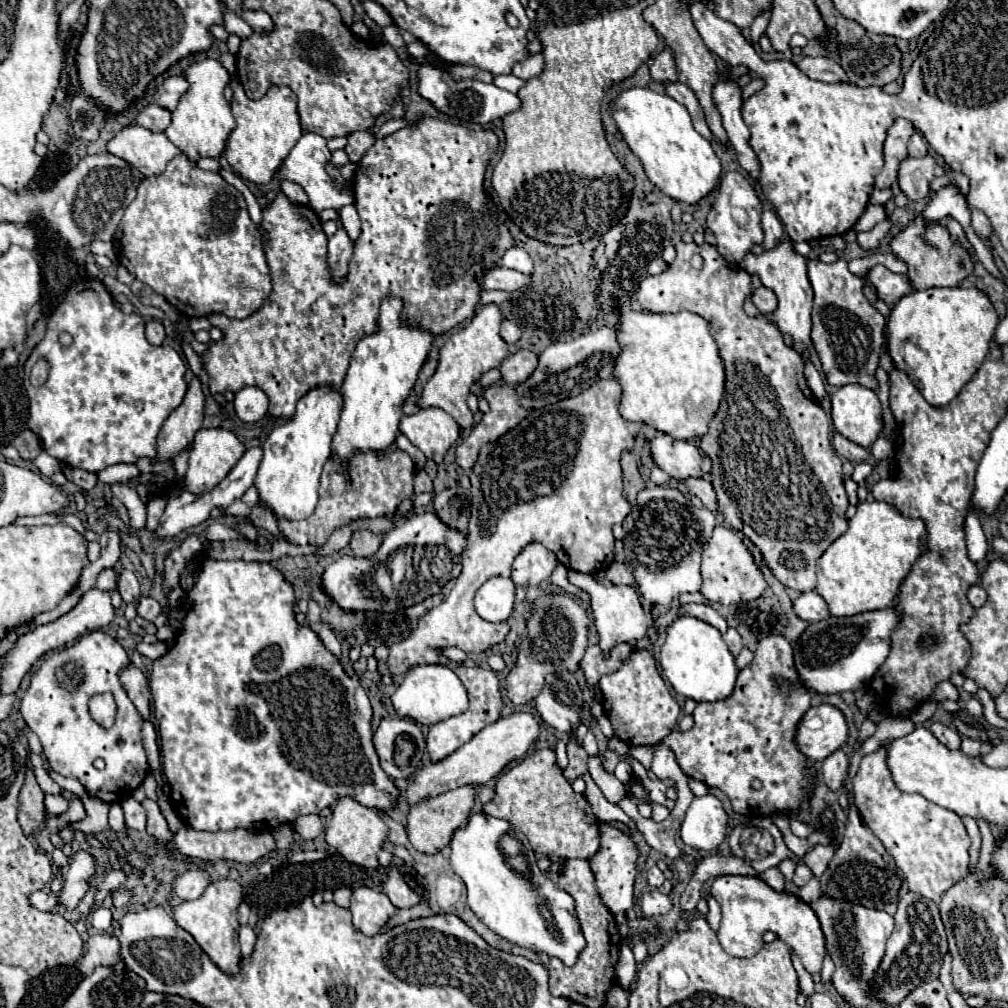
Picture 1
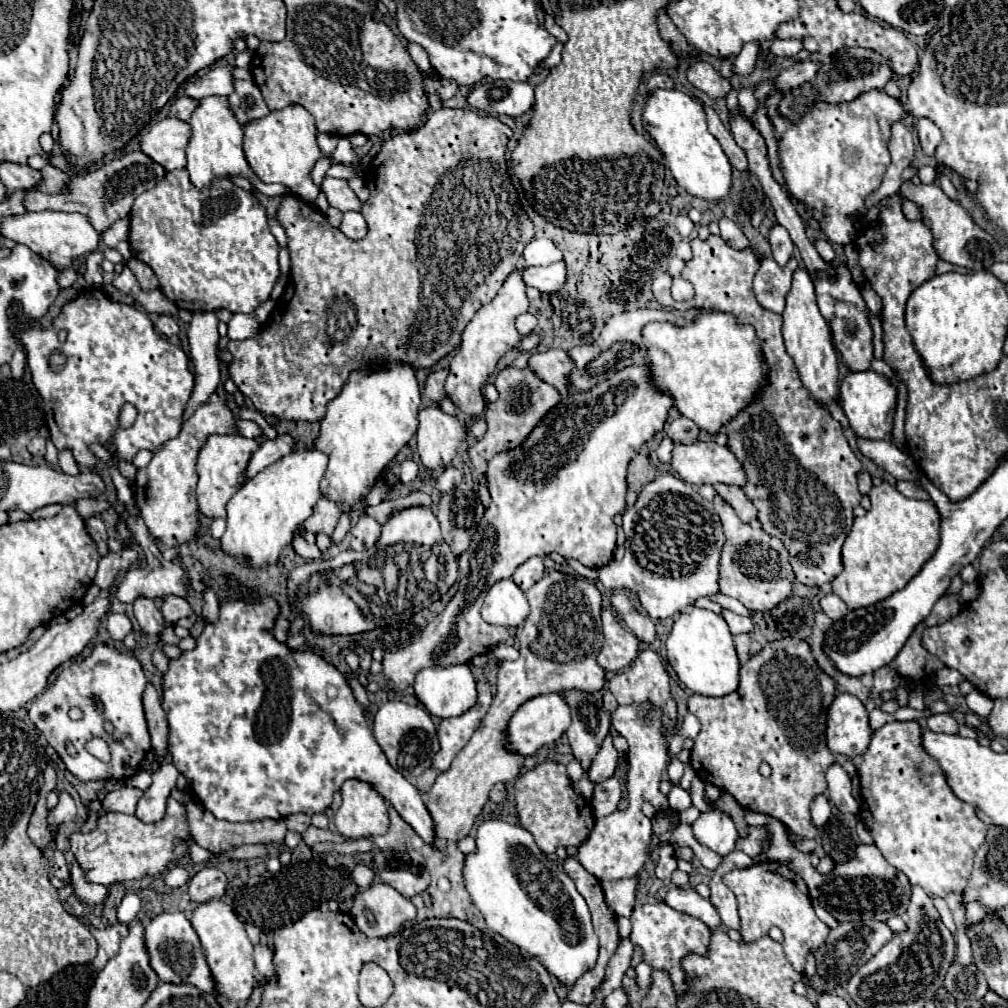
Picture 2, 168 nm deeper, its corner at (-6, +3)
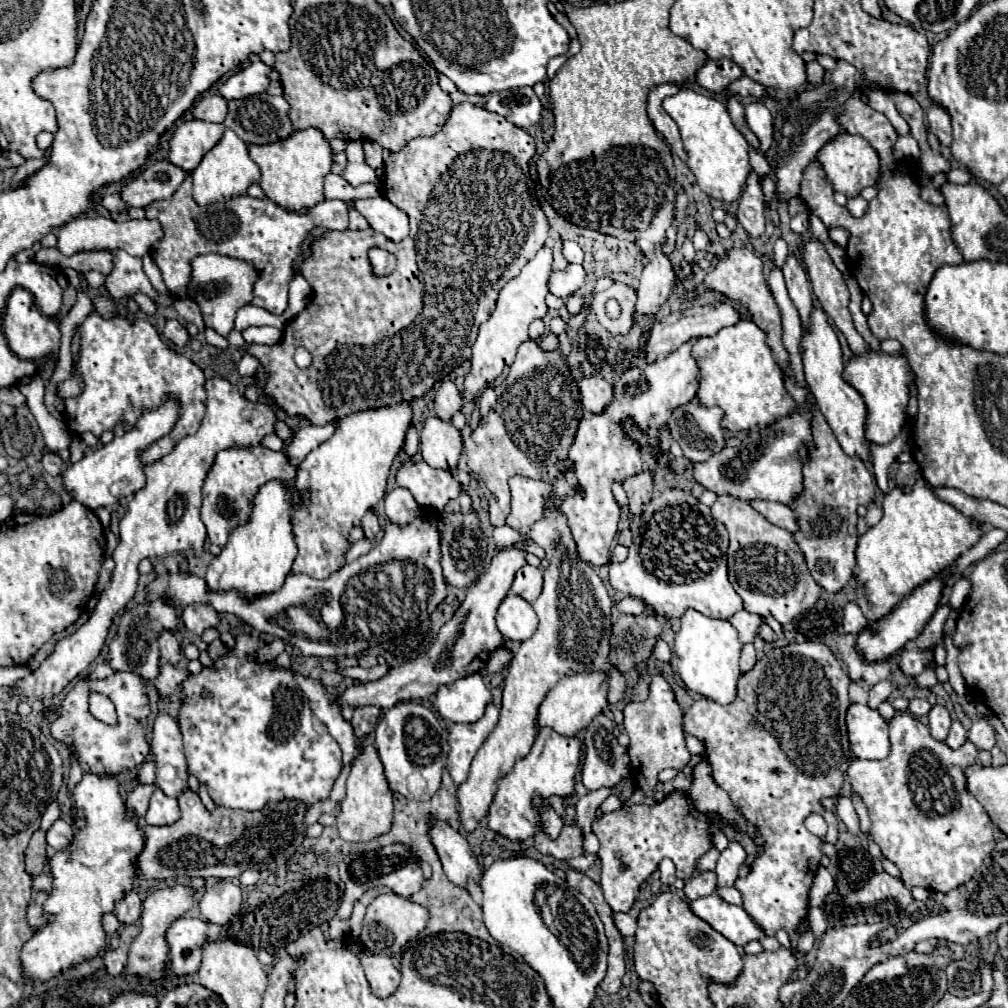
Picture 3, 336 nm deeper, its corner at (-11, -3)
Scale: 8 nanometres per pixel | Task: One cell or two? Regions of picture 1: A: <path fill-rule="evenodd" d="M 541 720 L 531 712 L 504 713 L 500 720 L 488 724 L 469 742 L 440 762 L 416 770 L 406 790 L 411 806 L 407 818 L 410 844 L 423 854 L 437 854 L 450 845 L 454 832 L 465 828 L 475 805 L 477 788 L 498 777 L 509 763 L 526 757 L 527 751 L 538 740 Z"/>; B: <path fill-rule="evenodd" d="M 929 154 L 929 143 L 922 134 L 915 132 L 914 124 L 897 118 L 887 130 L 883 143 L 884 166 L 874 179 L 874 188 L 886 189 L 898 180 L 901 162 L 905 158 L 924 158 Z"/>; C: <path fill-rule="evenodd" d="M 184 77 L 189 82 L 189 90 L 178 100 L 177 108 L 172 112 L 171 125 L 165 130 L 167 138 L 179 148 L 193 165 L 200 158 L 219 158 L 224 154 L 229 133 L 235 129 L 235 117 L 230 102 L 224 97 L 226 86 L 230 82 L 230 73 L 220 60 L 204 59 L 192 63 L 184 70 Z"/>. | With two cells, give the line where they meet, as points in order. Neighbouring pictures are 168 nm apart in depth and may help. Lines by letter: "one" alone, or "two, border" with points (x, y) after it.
A: two, border (476, 788), (465, 783), (442, 791), (437, 795), (425, 797), (417, 801), (412, 807)
B: two, border (915, 132), (907, 143), (908, 156)
C: one

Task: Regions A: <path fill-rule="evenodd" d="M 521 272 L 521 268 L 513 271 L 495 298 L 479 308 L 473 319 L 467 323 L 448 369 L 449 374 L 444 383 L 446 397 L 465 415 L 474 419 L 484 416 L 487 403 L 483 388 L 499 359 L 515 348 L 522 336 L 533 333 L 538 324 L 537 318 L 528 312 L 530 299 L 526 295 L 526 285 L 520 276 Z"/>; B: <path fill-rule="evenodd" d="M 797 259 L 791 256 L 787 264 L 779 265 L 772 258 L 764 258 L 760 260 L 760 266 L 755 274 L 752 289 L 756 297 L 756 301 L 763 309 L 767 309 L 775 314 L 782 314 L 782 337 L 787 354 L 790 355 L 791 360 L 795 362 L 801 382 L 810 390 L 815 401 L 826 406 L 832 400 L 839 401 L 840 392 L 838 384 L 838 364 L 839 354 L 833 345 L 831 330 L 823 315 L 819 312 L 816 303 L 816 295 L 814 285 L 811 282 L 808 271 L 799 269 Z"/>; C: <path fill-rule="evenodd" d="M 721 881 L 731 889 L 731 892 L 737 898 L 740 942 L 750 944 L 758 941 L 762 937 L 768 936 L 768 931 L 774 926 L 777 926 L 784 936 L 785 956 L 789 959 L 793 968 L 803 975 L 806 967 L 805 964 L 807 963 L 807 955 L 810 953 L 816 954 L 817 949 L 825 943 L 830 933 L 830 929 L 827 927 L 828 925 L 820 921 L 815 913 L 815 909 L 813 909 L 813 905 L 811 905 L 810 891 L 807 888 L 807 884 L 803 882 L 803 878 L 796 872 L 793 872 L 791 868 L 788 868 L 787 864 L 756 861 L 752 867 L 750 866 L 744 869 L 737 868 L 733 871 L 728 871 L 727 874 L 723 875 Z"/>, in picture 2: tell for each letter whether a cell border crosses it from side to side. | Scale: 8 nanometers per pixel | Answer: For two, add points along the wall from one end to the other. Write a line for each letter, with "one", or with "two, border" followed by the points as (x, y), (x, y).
A: two, border (527, 312), (521, 313), (514, 322), (514, 327), (521, 336)
B: two, border (797, 267), (792, 272), (791, 283), (786, 292), (782, 313)
C: one

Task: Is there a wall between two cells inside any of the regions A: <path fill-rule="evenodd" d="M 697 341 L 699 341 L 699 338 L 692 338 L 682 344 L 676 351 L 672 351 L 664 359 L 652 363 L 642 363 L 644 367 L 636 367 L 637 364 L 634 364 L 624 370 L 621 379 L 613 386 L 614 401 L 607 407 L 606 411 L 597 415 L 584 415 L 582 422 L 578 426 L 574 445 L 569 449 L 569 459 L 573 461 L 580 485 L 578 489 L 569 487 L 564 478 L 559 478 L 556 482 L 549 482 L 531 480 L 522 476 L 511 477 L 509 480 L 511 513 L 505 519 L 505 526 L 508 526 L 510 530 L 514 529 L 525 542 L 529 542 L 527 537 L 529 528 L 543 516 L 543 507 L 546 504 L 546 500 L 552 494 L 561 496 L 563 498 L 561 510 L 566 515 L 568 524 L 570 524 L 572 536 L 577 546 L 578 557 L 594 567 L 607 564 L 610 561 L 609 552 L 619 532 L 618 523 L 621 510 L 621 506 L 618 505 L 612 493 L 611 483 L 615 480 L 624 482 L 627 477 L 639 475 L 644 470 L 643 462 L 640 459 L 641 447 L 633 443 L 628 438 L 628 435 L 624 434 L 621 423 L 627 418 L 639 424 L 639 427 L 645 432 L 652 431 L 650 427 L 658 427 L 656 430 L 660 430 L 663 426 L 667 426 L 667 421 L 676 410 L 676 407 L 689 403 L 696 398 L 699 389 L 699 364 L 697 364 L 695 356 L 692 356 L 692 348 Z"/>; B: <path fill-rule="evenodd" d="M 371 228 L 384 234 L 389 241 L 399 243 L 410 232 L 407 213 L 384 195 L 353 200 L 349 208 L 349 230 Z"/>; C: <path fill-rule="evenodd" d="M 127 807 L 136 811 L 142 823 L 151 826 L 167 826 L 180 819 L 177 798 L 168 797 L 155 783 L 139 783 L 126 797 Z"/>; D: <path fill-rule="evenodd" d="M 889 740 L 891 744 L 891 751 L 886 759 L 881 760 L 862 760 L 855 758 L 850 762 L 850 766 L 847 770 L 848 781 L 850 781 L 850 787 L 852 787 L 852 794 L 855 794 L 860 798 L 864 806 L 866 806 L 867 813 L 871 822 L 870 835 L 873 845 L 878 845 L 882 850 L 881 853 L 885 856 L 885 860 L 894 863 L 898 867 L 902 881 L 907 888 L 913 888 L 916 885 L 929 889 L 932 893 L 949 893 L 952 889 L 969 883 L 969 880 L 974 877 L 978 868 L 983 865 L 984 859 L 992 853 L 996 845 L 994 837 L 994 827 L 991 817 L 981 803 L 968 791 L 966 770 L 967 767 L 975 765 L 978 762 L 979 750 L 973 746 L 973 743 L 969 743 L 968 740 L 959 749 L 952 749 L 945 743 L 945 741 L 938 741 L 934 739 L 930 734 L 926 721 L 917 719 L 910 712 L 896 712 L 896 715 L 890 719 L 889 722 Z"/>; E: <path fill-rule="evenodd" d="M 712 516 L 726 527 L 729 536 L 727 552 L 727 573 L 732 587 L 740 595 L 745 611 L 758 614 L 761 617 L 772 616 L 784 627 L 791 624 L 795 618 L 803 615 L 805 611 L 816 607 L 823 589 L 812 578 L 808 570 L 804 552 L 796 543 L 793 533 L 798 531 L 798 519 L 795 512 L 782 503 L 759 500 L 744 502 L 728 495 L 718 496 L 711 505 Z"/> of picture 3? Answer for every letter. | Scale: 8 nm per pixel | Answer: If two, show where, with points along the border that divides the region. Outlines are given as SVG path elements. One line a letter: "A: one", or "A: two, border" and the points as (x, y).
A: one
B: two, border (351, 205), (364, 217), (370, 227)
C: two, border (157, 788), (151, 795), (142, 818)
D: one
E: two, border (748, 504), (774, 524), (792, 533)

